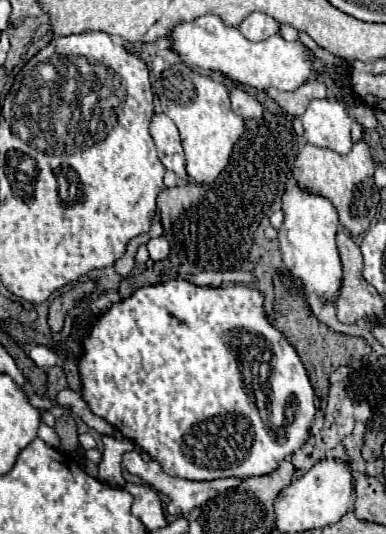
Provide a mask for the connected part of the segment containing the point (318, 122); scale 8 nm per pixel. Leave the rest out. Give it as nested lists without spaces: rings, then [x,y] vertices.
[[[315,99],[309,103],[303,119],[303,139],[309,145],[333,149],[341,155],[351,149],[351,123],[353,119],[345,113],[345,107],[339,101]]]

